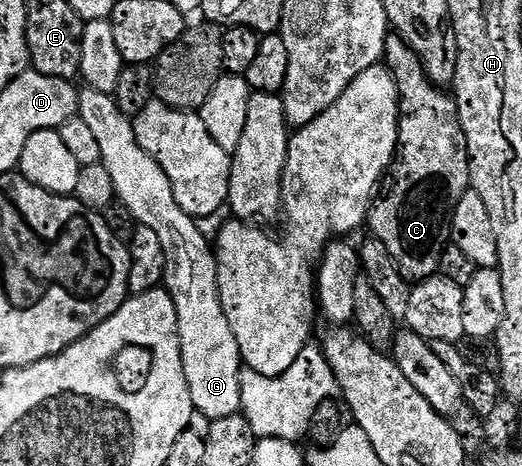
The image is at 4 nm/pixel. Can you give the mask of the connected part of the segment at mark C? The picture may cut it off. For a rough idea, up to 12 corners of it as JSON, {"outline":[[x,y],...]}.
{"outline":[[403,38],[390,191],[368,230],[417,284],[471,189],[457,101]]}

